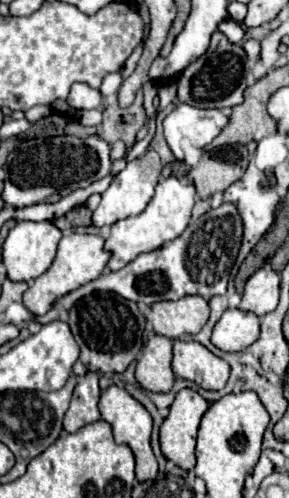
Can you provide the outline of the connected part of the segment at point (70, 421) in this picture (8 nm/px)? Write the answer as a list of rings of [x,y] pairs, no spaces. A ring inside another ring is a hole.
[[[88,372],[84,378],[78,380],[70,408],[64,416],[64,430],[76,432],[82,426],[88,426],[100,418],[98,412],[98,400],[100,400],[100,388],[98,388],[98,374]]]

